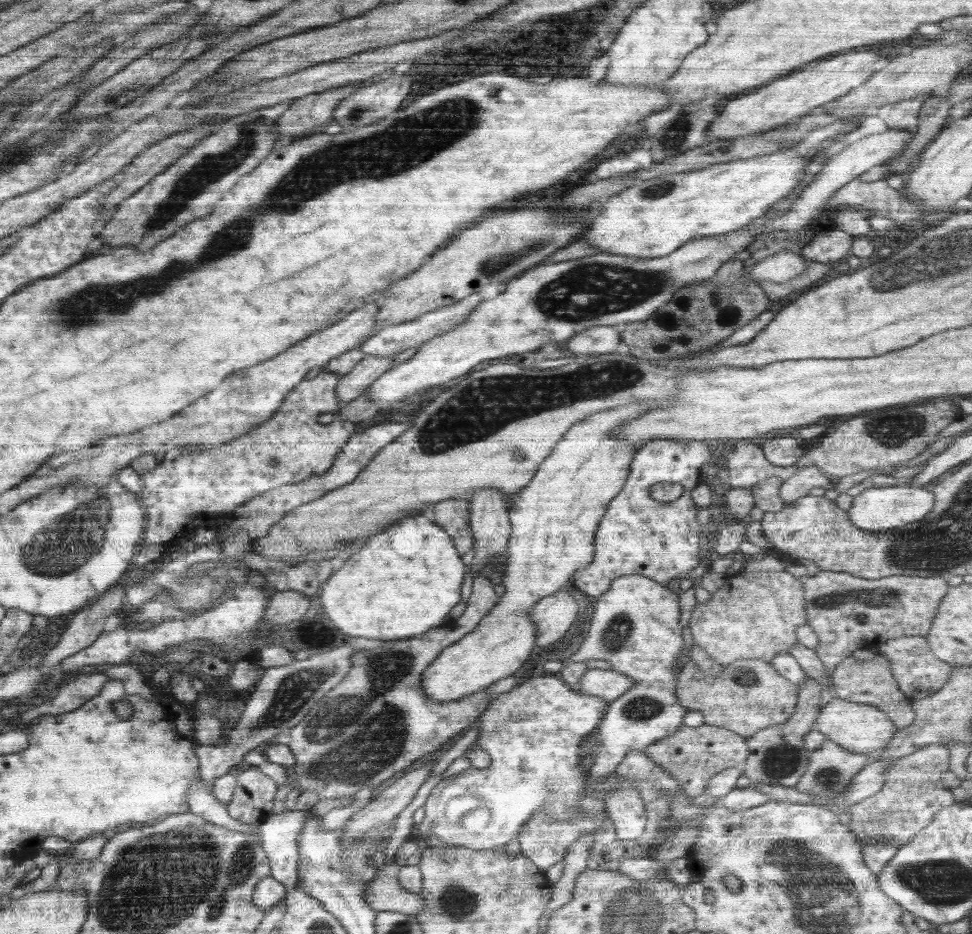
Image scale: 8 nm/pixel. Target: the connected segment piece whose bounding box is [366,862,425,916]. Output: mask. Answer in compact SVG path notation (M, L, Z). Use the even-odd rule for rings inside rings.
M394 862L380 868L378 877L367 886L367 903L378 912L390 911L415 915L425 907L420 893L401 887L398 871L401 866Z

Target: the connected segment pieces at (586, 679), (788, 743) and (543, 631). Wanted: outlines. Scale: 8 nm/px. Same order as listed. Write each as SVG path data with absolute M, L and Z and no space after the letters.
M588 669L580 682L570 687L582 694L598 696L611 702L622 696L634 683L633 678L612 669Z
M808 677L799 689L799 699L793 715L784 724L769 726L746 739L749 753L743 762L743 775L753 781L753 785L760 781L764 784L795 787L801 780L802 774L808 768L811 753L804 746L803 738L811 731L811 726L820 712L821 689L822 686L816 679Z
M559 591L543 598L529 612L536 628L536 646L553 647L572 626L578 614L578 603L570 591Z

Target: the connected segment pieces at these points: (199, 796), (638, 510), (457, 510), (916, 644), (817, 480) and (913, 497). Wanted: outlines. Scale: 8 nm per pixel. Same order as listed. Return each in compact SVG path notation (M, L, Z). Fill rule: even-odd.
M200 776L196 781L192 782L187 797L191 811L194 814L204 817L209 823L227 828L231 831L242 831L250 835L255 831L252 823L243 824L234 820L227 812L227 808L220 801L217 801L207 790Z
M704 440L647 441L634 455L621 493L608 505L603 521L600 522L599 531L595 534L595 559L591 565L575 573L574 588L598 598L609 589L613 580L626 574L642 574L662 586L668 586L672 578L680 578L682 592L698 584L698 580L691 579L691 572L698 566L698 560L705 555L700 549L701 528L696 520L699 507L694 504L691 491L701 482L700 466L709 459L710 452ZM656 482L678 483L684 487L684 493L674 502L651 501L650 488Z
M468 498L450 499L434 508L434 521L454 539L456 551L466 554L472 548L474 535L471 530L470 504Z
M904 636L888 639L879 643L877 649L879 654L883 654L890 661L893 677L910 702L933 695L948 682L952 666L942 662L932 652L926 637Z
M807 464L804 468L797 470L794 476L786 479L780 486L780 499L786 506L800 501L810 495L813 488L820 487L825 491L836 487L834 480L825 475L815 464Z
M895 486L871 487L862 494L854 497L848 512L848 519L854 527L870 533L882 533L889 529L898 529L902 526L920 521L932 511L934 506L934 494L927 487Z

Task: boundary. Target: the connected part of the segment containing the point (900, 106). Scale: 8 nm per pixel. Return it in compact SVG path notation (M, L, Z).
M908 99L884 105L878 109L878 116L886 122L888 128L902 129L914 136L918 130L918 113L922 103L919 99Z

